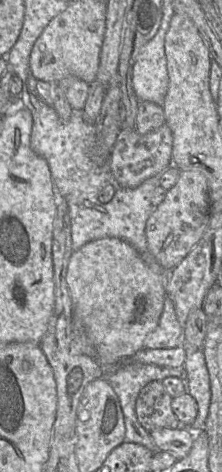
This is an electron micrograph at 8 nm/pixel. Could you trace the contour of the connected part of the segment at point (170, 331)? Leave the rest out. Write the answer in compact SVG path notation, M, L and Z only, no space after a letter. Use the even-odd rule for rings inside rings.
M166 296L158 325L145 338L144 348L169 349L184 345L183 327L177 319L172 300Z

